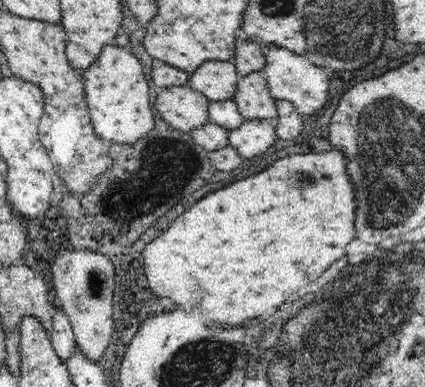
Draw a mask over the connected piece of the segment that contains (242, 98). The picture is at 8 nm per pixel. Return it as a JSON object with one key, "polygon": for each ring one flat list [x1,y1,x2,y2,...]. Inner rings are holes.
{"polygon":[[260,71,240,77,232,100,235,101,240,116,245,119,264,118,274,121,278,118,276,101,267,88,264,74]]}

